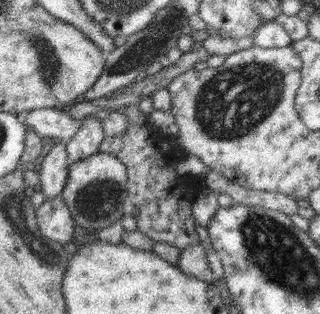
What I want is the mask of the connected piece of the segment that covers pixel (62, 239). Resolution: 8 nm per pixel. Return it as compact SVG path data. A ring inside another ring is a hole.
M61 194L51 199L45 198L36 210L36 224L45 237L61 244L71 241L77 227Z

